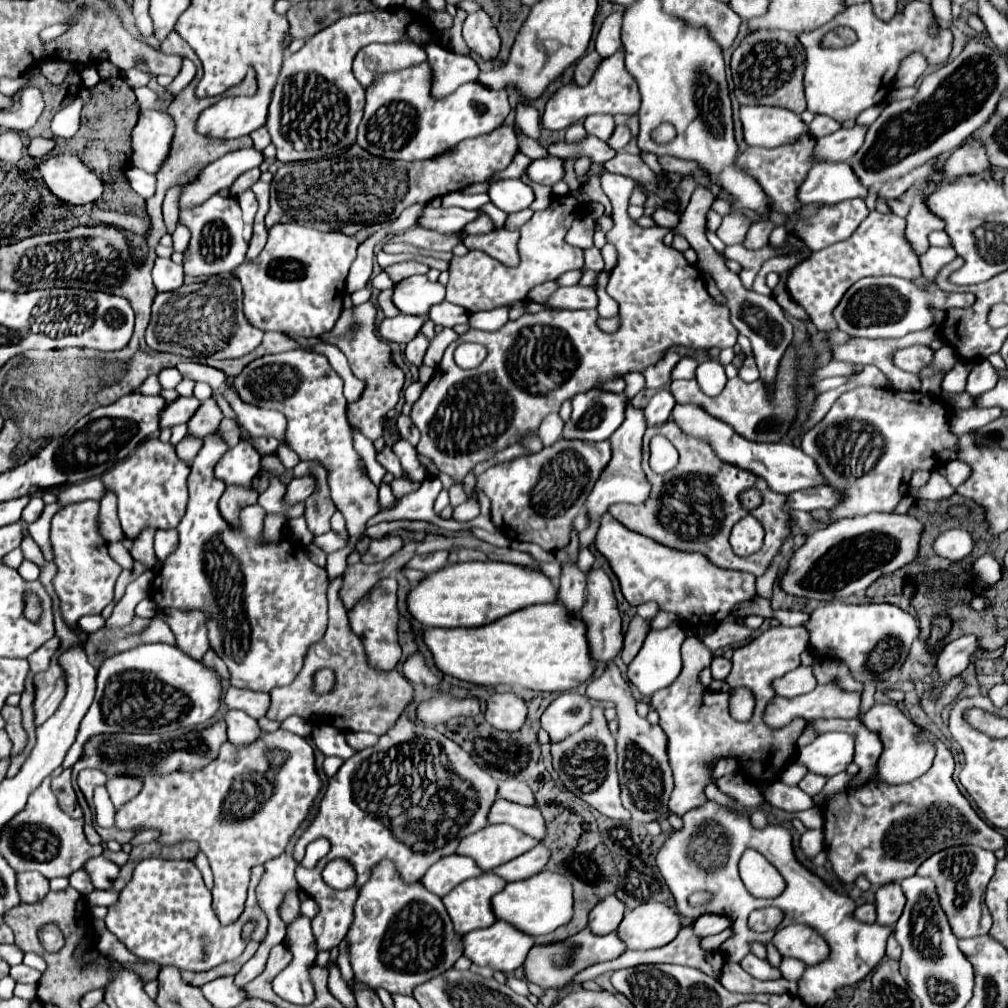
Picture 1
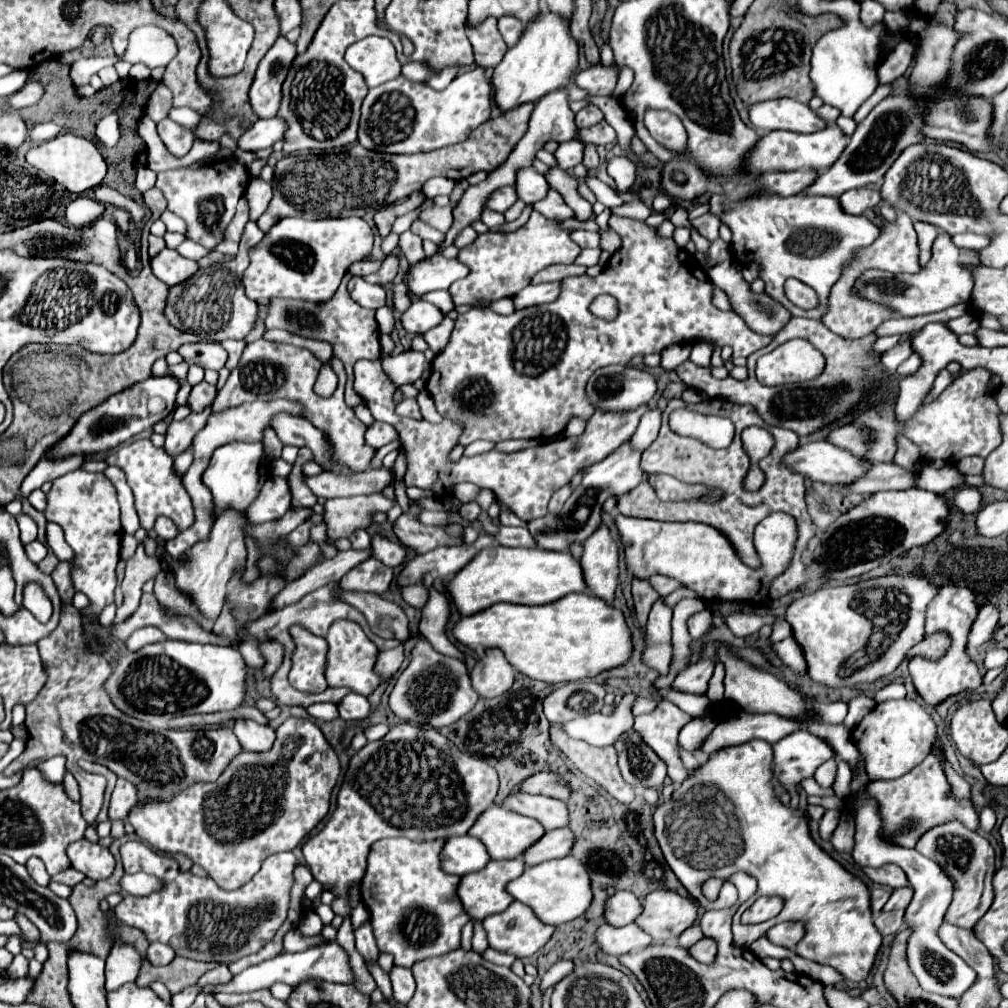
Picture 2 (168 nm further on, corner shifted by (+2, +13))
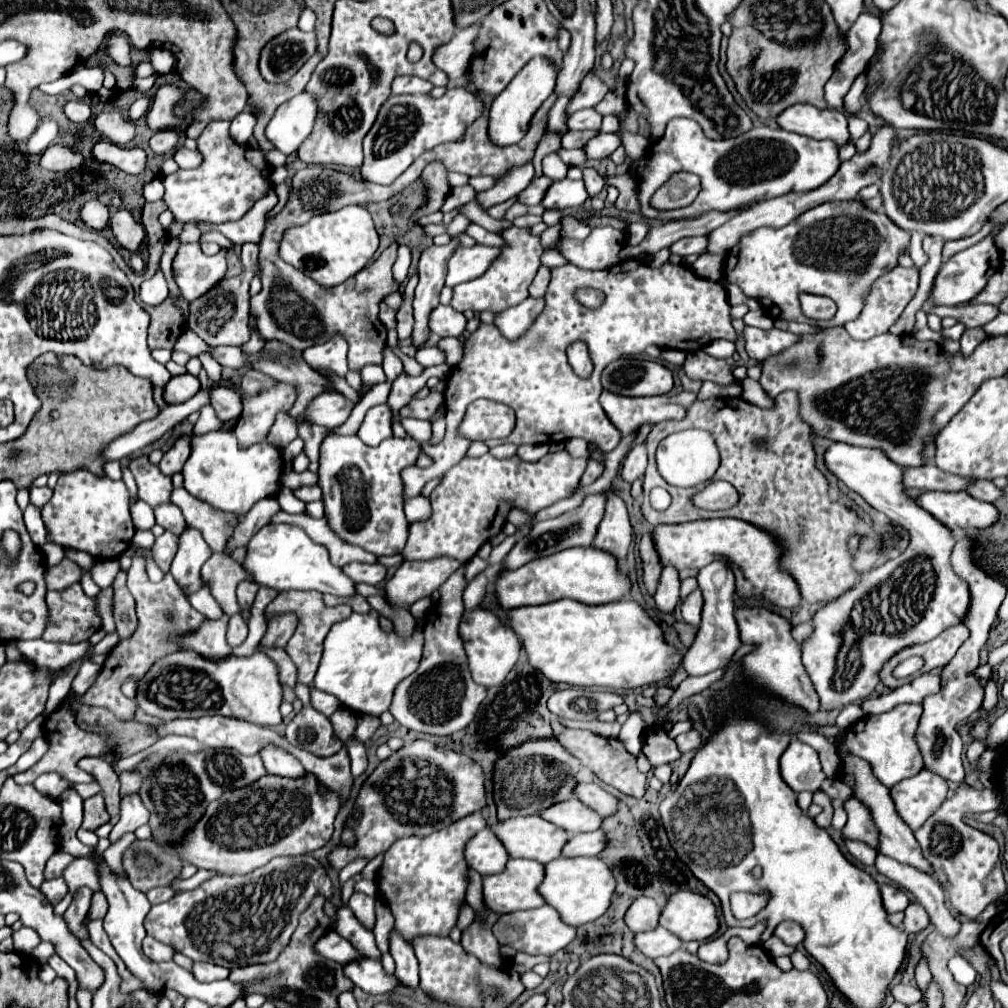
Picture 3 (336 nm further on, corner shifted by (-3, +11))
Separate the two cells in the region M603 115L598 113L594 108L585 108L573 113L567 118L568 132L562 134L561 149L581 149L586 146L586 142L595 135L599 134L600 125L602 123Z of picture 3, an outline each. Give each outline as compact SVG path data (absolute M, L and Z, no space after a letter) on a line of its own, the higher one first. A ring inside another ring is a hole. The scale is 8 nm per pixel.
M585 108L573 113L567 118L569 131L597 131L600 129L603 115L598 113L594 108Z
M599 130L568 131L566 134L562 134L561 149L581 149L586 146L588 140L598 134Z

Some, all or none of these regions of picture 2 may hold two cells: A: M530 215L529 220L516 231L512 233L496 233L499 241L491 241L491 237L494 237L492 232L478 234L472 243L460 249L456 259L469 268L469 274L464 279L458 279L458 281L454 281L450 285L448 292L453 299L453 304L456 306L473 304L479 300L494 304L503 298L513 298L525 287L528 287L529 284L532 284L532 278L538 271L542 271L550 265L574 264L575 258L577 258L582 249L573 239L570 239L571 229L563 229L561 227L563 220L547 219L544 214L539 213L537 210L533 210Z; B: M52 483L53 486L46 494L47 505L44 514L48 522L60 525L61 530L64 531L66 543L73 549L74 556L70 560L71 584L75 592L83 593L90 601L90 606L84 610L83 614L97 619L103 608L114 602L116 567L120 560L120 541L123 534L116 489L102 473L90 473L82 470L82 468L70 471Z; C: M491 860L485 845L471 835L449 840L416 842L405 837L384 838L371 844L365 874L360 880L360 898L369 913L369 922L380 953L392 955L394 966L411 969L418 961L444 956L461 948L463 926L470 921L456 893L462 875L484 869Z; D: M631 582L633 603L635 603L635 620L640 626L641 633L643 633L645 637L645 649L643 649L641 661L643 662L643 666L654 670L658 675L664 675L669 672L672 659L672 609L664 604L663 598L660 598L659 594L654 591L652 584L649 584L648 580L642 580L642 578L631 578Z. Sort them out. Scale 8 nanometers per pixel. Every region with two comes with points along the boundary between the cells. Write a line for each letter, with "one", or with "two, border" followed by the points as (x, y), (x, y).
A: one
B: one
C: two, border (445, 841), (438, 853), (439, 867), (448, 874), (456, 874), (459, 878)
D: two, border (659, 597), (652, 604), (648, 613), (645, 634)

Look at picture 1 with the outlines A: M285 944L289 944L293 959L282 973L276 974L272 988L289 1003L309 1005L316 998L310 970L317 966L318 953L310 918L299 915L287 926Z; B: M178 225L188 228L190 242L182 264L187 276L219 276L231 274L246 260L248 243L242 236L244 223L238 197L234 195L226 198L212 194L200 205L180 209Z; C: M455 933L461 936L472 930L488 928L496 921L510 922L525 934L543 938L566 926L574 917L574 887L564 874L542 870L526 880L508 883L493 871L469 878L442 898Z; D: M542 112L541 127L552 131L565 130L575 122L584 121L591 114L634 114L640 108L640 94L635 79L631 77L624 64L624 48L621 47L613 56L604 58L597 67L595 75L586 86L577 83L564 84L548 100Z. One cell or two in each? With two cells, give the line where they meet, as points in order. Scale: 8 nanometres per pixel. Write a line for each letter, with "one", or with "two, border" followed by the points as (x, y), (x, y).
A: one
B: one
C: two, border (508, 883), (491, 899), (491, 907), (497, 920)
D: one

